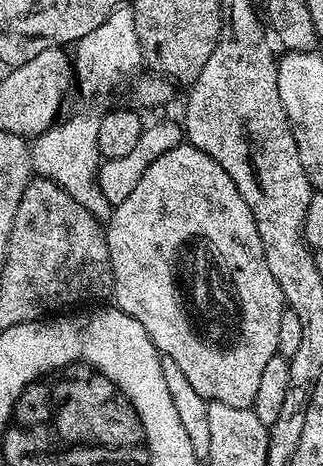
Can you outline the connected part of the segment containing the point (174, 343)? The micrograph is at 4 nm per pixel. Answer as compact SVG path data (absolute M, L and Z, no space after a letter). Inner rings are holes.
M182 143L171 147L171 151L165 151L143 171L143 179L135 183L135 191L123 199L123 203L114 205L111 219L104 226L107 239L107 251L111 255L111 271L113 272L113 296L116 308L122 309L131 319L139 319L151 339L151 343L157 348L158 353L175 359L175 363L187 375L191 387L199 391L206 401L218 401L227 403L231 407L243 407L252 409L255 403L255 394L259 388L259 379L272 357L278 356L277 344L279 343L279 319L283 319L285 310L285 296L277 282L277 273L273 266L267 263L267 255L263 251L263 239L259 239L259 227L255 227L255 215L251 215L251 207L239 195L239 187L235 187L235 179L219 167L207 151L199 151L199 147L188 143Z

